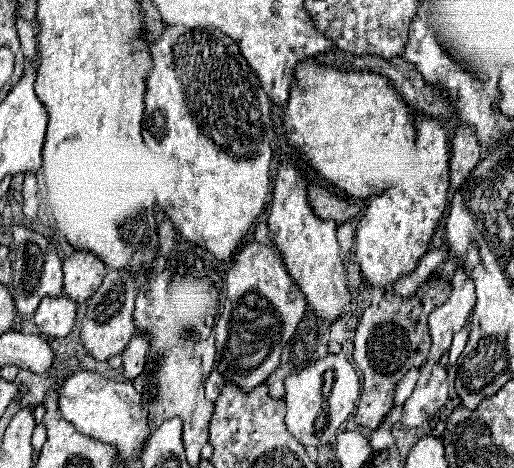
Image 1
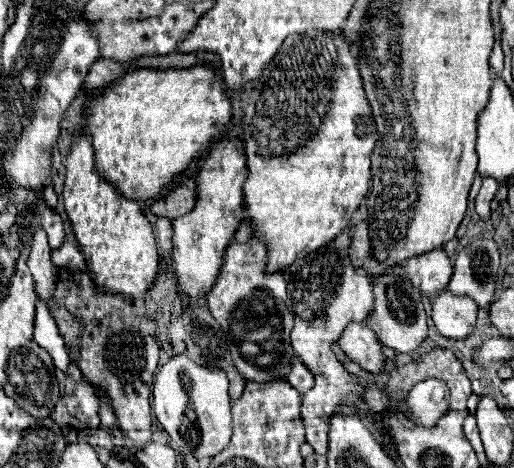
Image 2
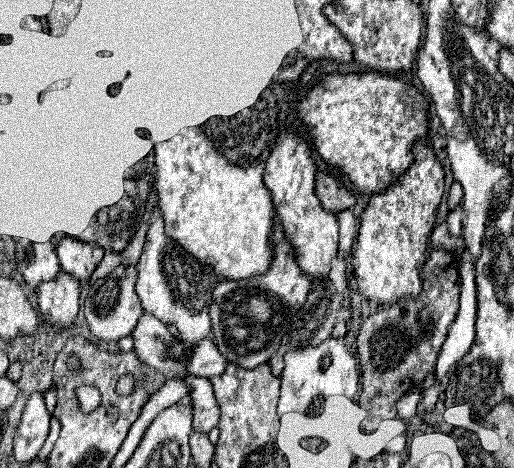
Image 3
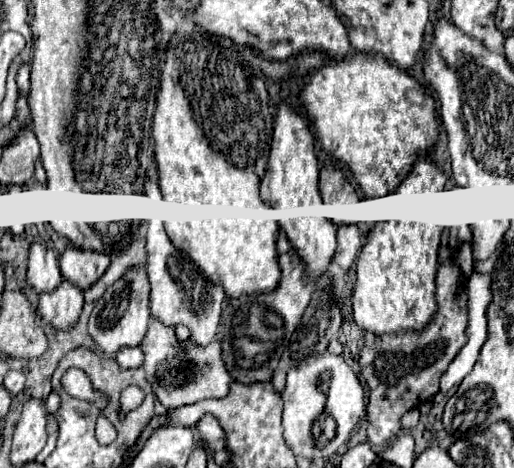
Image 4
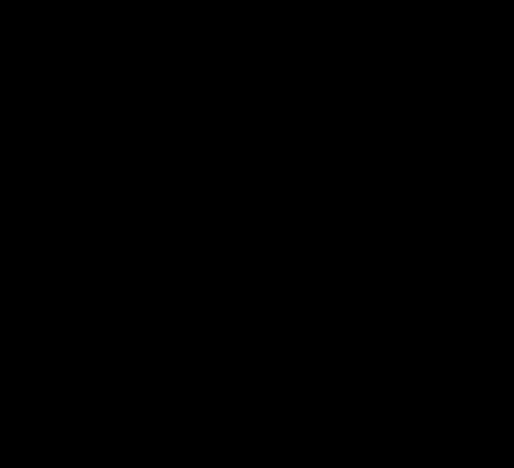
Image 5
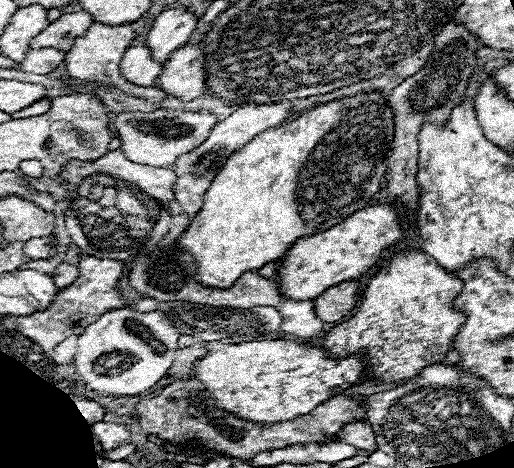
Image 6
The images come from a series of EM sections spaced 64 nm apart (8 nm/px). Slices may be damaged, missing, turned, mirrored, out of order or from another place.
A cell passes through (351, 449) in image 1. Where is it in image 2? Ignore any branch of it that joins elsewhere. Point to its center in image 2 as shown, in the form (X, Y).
(158, 459)

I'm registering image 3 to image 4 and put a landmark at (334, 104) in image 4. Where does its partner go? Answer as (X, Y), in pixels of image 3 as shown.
(337, 114)

